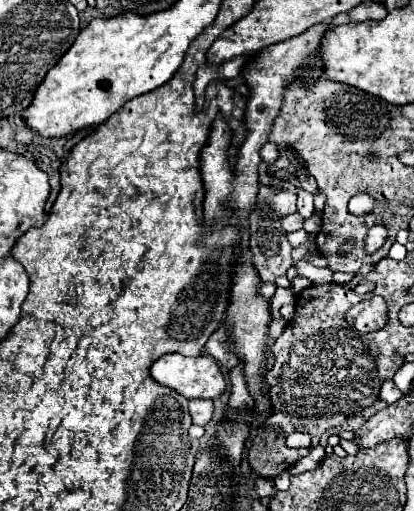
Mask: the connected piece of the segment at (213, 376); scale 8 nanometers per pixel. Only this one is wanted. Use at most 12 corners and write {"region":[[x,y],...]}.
{"region":[[164,355],[152,365],[158,383],[186,399],[226,391],[208,355]]}

